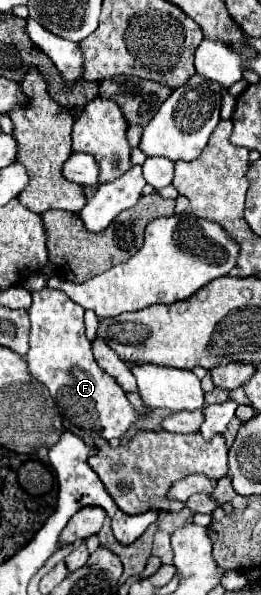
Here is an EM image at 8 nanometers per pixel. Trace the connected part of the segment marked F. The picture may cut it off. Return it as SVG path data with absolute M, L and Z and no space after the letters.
M43 287L41 291L35 291L29 307L31 335L25 361L29 373L49 389L67 431L75 433L85 443L93 443L95 437L103 437L107 441L119 439L139 415L117 381L97 365L91 341L85 335L83 313L85 309L75 305L59 289Z

